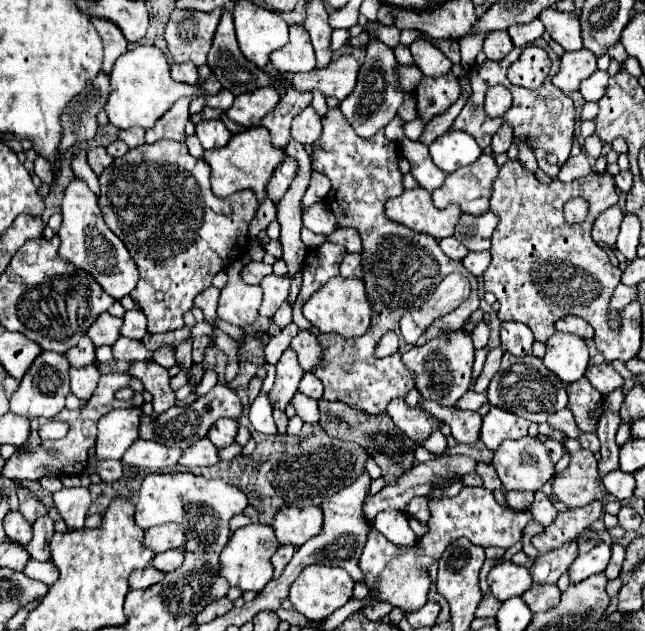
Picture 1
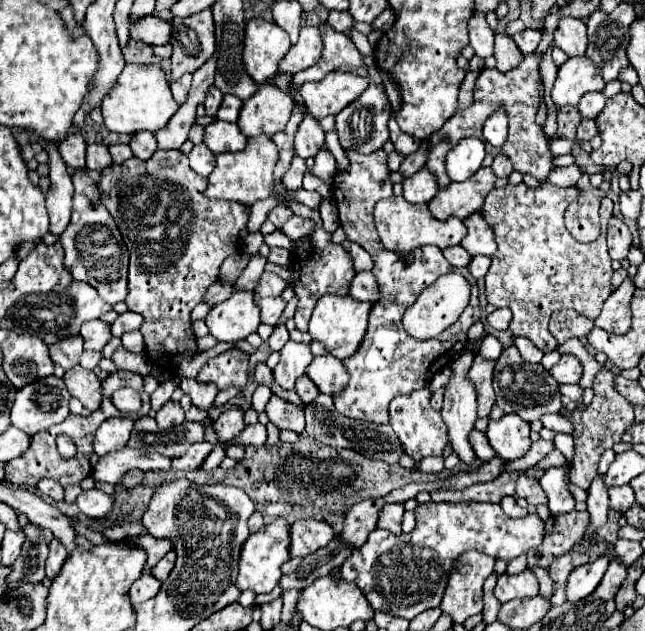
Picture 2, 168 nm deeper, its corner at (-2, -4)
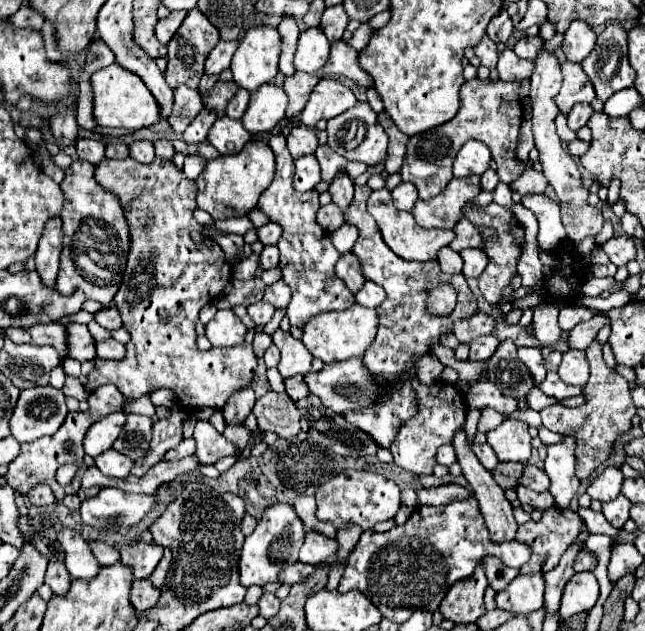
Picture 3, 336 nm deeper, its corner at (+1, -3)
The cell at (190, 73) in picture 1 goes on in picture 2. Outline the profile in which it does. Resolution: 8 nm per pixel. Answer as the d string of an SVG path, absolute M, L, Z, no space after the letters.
M182 76L178 82L172 82L170 84L170 90L172 90L172 96L178 104L184 104L186 102L186 96L188 96L188 90L190 90L190 82L192 82L192 76Z

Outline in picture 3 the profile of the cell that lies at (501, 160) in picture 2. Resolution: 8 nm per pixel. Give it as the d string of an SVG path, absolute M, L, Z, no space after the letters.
M487 169L487 171L481 175L481 187L483 187L483 189L493 191L497 183L499 183L499 175L497 175L495 169Z

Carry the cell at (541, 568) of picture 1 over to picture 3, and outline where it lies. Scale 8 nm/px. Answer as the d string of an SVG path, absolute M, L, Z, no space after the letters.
M583 551L583 553L575 559L573 569L575 569L575 571L593 571L595 565L597 565L597 557L595 557L591 551Z

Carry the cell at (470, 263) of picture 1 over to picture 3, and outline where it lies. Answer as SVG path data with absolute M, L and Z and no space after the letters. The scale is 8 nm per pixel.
M465 249L461 251L461 257L465 261L463 265L463 275L469 277L479 277L483 269L487 267L487 255L481 249Z

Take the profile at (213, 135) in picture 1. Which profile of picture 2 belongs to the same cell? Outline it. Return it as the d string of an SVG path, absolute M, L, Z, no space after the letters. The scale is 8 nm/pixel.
M214 120L204 128L204 144L214 152L238 152L246 146L246 136L240 132L240 128L232 122Z

